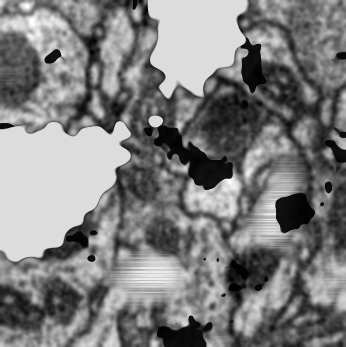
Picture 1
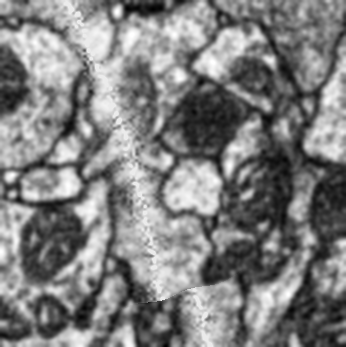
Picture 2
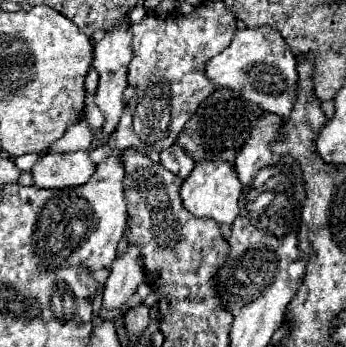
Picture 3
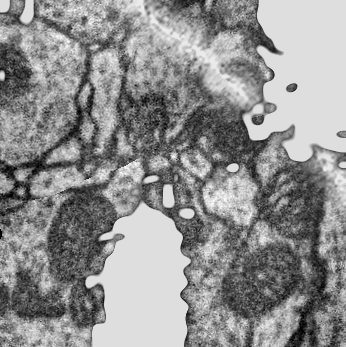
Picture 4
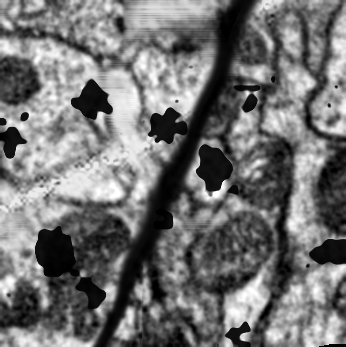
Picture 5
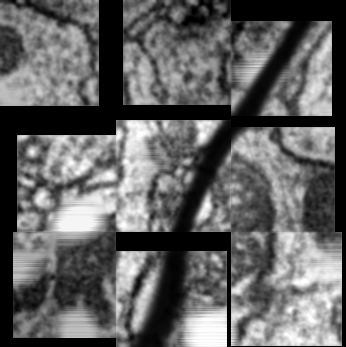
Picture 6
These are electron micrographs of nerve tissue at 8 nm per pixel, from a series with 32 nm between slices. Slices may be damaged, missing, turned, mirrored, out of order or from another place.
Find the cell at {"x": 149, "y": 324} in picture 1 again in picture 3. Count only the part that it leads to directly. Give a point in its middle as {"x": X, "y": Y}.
{"x": 139, "y": 317}

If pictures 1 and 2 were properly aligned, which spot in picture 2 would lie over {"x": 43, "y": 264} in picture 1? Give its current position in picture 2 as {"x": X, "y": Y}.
{"x": 31, "y": 279}

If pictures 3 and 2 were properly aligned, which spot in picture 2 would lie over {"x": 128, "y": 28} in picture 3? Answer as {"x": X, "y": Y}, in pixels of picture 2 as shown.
{"x": 108, "y": 24}

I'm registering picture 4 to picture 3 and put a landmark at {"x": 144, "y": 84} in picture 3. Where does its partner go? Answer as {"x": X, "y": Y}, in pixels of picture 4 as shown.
{"x": 138, "y": 95}

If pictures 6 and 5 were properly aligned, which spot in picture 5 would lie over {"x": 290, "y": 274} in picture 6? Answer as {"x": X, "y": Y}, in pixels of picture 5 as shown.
{"x": 296, "y": 255}

